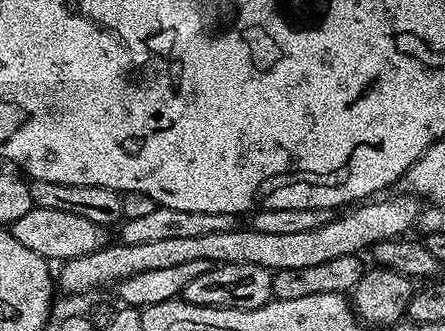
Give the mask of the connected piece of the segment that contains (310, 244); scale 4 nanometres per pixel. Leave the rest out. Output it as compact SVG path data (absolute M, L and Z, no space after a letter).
M401 192L395 198L383 197L347 209L343 216L335 216L328 224L312 228L312 232L256 232L249 228L235 228L228 232L208 232L208 236L190 239L169 239L146 242L145 244L108 244L102 250L88 256L73 258L61 263L56 282L70 294L82 294L85 290L98 290L101 286L113 287L136 272L152 272L155 268L172 268L188 264L188 260L208 260L211 264L256 264L265 270L276 271L284 268L312 268L336 256L361 255L377 242L392 240L409 235L418 221L420 202L415 195Z

